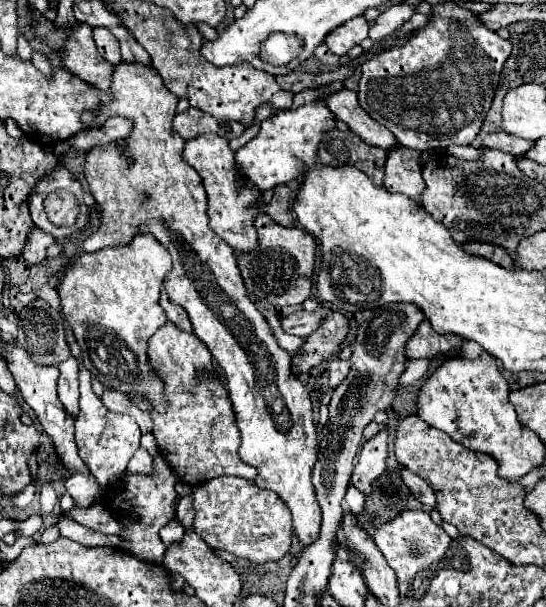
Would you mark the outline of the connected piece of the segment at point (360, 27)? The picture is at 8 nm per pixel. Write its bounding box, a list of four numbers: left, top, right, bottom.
[325,16,367,56]

